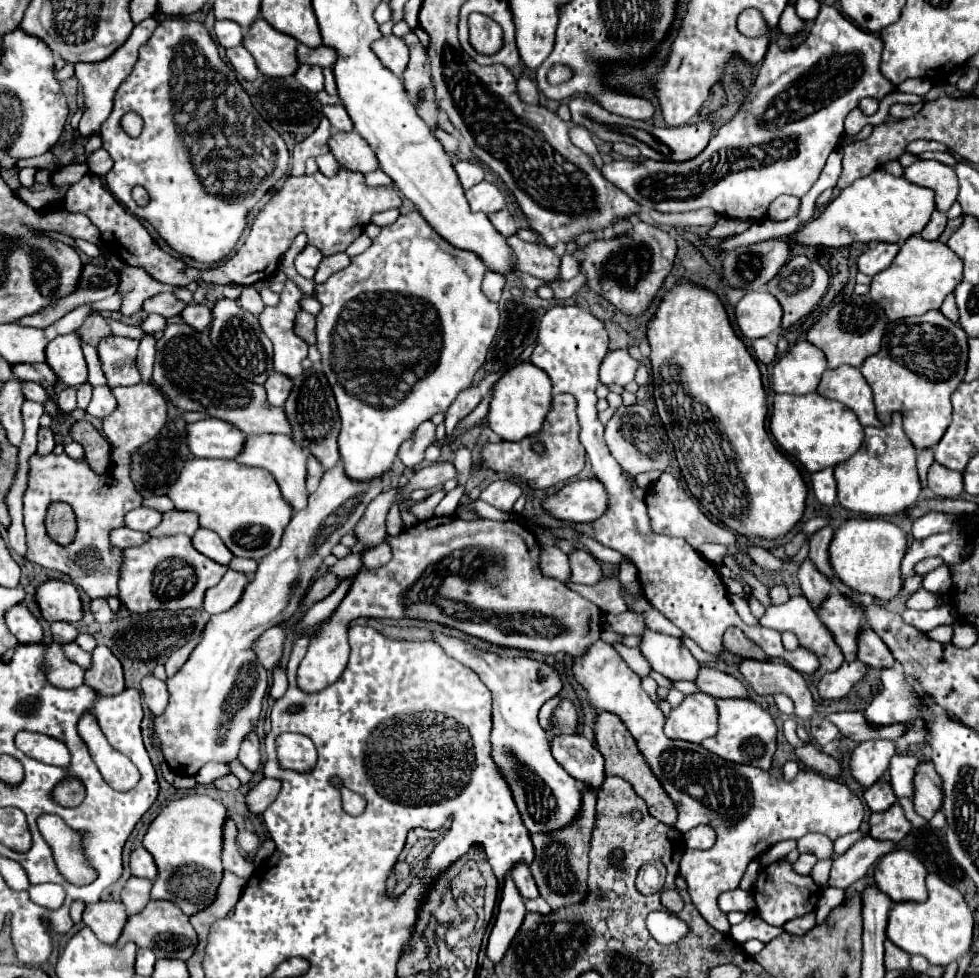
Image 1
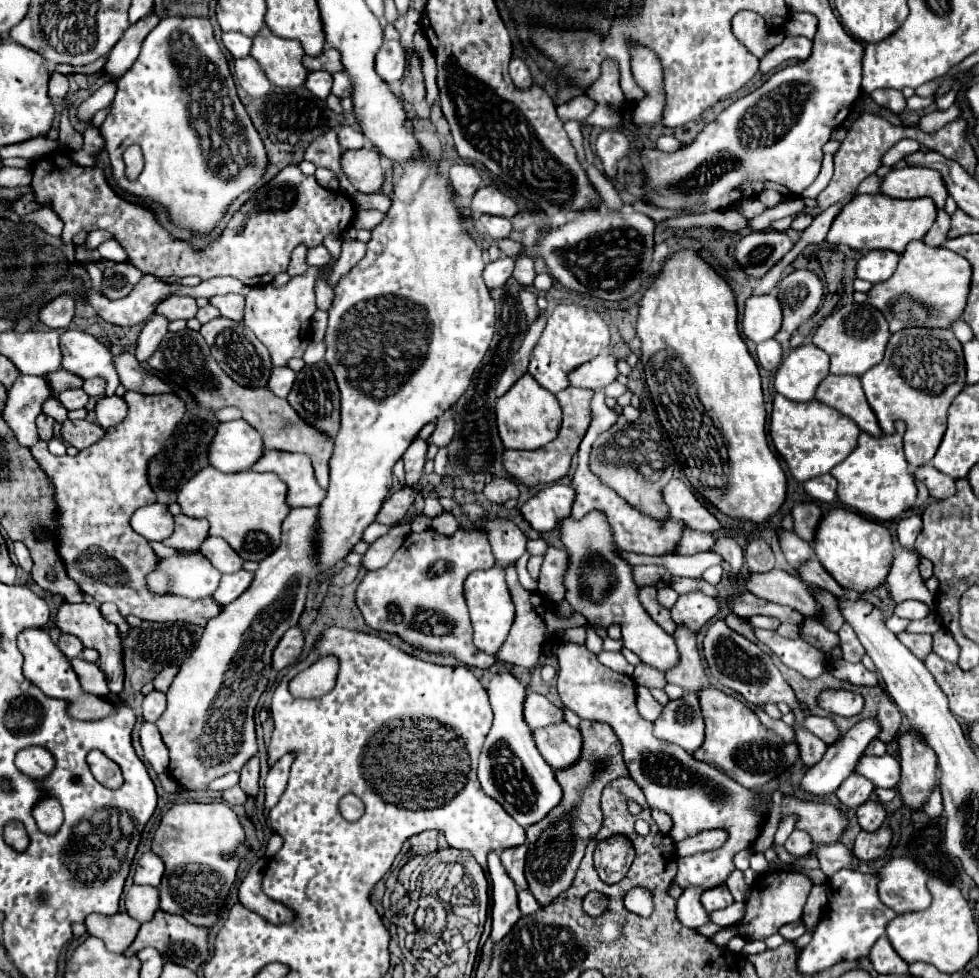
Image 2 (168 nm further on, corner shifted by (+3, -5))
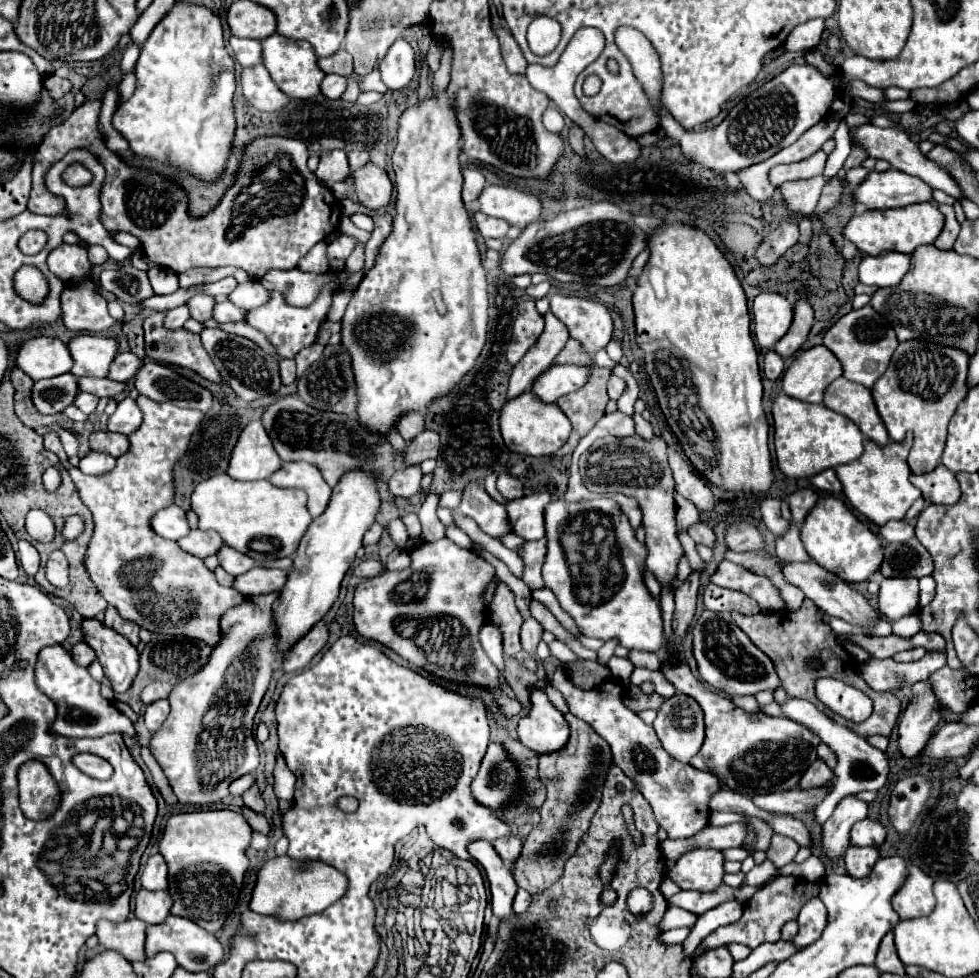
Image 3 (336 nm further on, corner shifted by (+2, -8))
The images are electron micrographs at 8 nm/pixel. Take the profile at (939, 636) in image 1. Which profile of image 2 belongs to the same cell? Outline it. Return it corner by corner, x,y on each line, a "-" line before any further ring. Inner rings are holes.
902,632
898,634
898,640
912,650
914,654
918,654
918,658
926,658
926,654
932,650
932,636
930,634
912,634
912,632

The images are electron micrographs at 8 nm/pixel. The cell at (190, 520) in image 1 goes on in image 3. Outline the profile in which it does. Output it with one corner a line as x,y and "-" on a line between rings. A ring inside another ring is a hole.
193,529
187,537
179,539
177,543
181,549
185,549
187,553
195,553
201,559
215,555
223,547
223,539
219,537
219,533
201,531
201,529

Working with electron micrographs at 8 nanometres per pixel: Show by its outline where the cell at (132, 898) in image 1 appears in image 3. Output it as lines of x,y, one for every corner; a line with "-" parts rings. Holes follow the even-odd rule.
141,889
135,897
135,915
145,923
163,923
169,915
173,899
167,891

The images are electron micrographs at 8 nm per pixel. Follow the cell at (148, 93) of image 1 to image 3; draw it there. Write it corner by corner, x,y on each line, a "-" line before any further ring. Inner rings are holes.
175,1
171,11
155,25
151,35
143,43
139,61
135,65
137,89
133,97
125,101
113,117
117,131
127,137
131,149
141,157
153,157
175,167
191,169
203,181
219,179
235,133
233,65
235,63
225,47
219,15
215,15
205,5

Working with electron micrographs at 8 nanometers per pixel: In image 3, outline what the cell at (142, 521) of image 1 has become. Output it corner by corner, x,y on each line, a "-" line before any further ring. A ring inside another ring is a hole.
171,505
171,507
155,513
151,523
153,523
155,533
159,533
161,537
167,537
167,539
173,539
173,541
185,537
191,531
185,511
179,505

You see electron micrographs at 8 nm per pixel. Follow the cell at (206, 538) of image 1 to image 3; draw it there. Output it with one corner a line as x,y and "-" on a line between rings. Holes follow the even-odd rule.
225,545
223,549
219,549
217,557
219,557
219,565
221,565
227,573
231,573
231,575
235,575
235,577
247,573
247,571
253,569
253,565
255,565
255,561
253,561
251,557
243,555
243,553
235,551
233,547
227,547
227,545

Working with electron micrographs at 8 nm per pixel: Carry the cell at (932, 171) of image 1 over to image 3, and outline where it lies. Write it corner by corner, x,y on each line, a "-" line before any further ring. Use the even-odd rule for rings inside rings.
897,169
883,173
871,171
853,191
853,199
867,209
895,209
931,201
931,187
919,181
919,177
911,177

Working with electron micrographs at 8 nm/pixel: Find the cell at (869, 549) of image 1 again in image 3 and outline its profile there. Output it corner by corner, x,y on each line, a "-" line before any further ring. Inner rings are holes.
833,495
821,497
807,513
805,521
801,523
801,541
815,563
823,565
837,577
843,577
847,583
865,581
873,571
879,569
883,561
883,547
879,537
849,511
845,501

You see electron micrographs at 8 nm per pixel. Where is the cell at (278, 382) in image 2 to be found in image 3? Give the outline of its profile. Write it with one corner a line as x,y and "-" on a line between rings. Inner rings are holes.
283,359
279,363
281,369
281,377
283,377
283,385
289,385
295,381
295,361
293,359

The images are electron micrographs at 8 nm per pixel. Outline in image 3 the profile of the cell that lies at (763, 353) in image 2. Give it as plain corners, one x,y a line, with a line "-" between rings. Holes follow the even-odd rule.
767,351
765,355
765,363
763,363
763,371
765,371
765,377
775,381
781,377
785,365
783,365
783,359
775,353
775,351

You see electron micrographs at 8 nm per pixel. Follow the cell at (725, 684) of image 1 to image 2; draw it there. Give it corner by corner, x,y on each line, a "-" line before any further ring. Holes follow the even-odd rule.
678,628
674,634
674,640
680,650
680,664
674,670
670,670
670,674
666,674
666,680
694,694
704,688
710,688
712,684
702,668
702,662
696,650
696,636
690,634
690,630

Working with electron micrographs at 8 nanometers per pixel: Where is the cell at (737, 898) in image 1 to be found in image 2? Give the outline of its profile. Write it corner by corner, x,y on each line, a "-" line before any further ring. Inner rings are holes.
726,884
716,886
716,888
712,888
712,890
706,890
706,892
702,894
702,906
704,906
708,912
728,908
730,904
734,904
734,898
732,898
732,894
728,892

